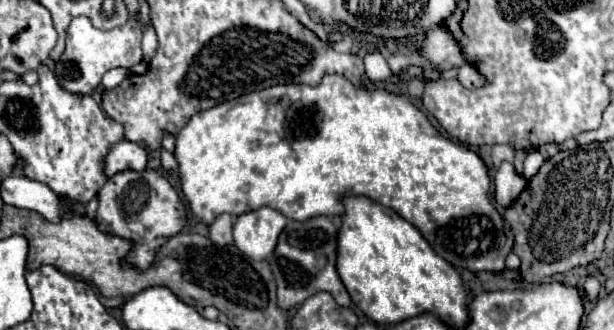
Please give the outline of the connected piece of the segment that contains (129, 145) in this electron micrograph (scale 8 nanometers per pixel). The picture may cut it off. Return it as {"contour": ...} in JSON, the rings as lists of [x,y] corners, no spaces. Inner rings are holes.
{"contour":[[[122,140],[114,144],[104,160],[104,172],[114,176],[122,170],[144,170],[148,164],[148,150],[136,142]]]}

